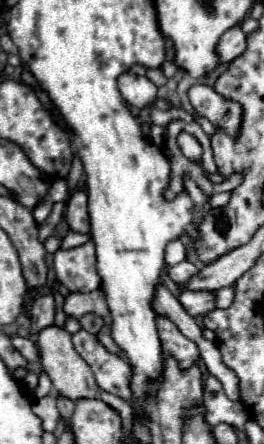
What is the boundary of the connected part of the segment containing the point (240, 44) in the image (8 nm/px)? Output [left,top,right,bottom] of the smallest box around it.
[216,25,246,63]

